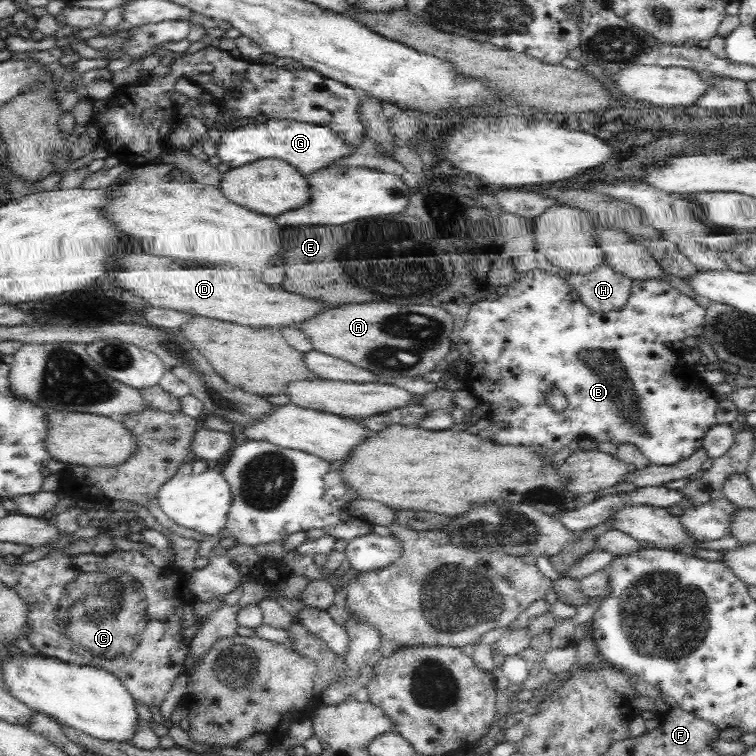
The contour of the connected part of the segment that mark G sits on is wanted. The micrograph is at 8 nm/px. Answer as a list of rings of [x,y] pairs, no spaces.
[[[268,119],[258,124],[246,124],[242,128],[219,125],[220,138],[216,155],[220,163],[230,169],[247,165],[260,159],[276,158],[285,161],[305,177],[315,170],[334,167],[334,161],[341,157],[348,157],[357,150],[352,144],[347,144],[337,132],[331,128],[315,126],[314,123],[300,123],[291,119]]]

